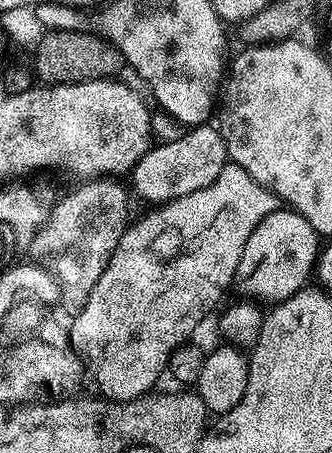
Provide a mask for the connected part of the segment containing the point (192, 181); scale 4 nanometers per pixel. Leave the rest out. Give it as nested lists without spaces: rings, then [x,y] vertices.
[[[205,122],[189,127],[185,136],[149,148],[130,173],[131,191],[136,191],[142,199],[149,200],[149,205],[159,206],[210,186],[210,182],[222,174],[224,165],[229,163],[228,147],[220,129],[213,125],[211,128],[210,125],[211,123]]]

